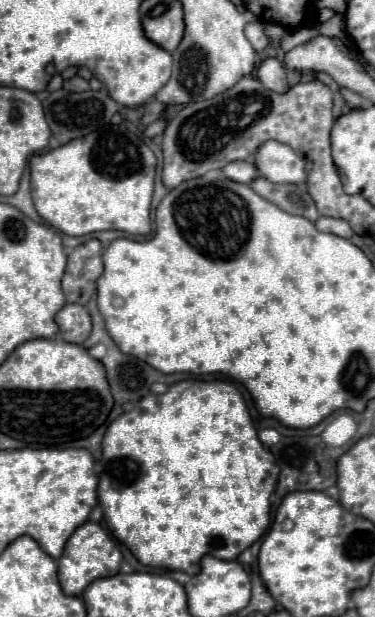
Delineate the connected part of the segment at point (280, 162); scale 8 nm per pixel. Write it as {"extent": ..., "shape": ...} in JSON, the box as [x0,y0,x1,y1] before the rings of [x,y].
{"extent":[256,142,306,184],"shape":[[[264,142],[256,156],[256,166],[274,184],[304,184],[306,160],[282,142]]]}

